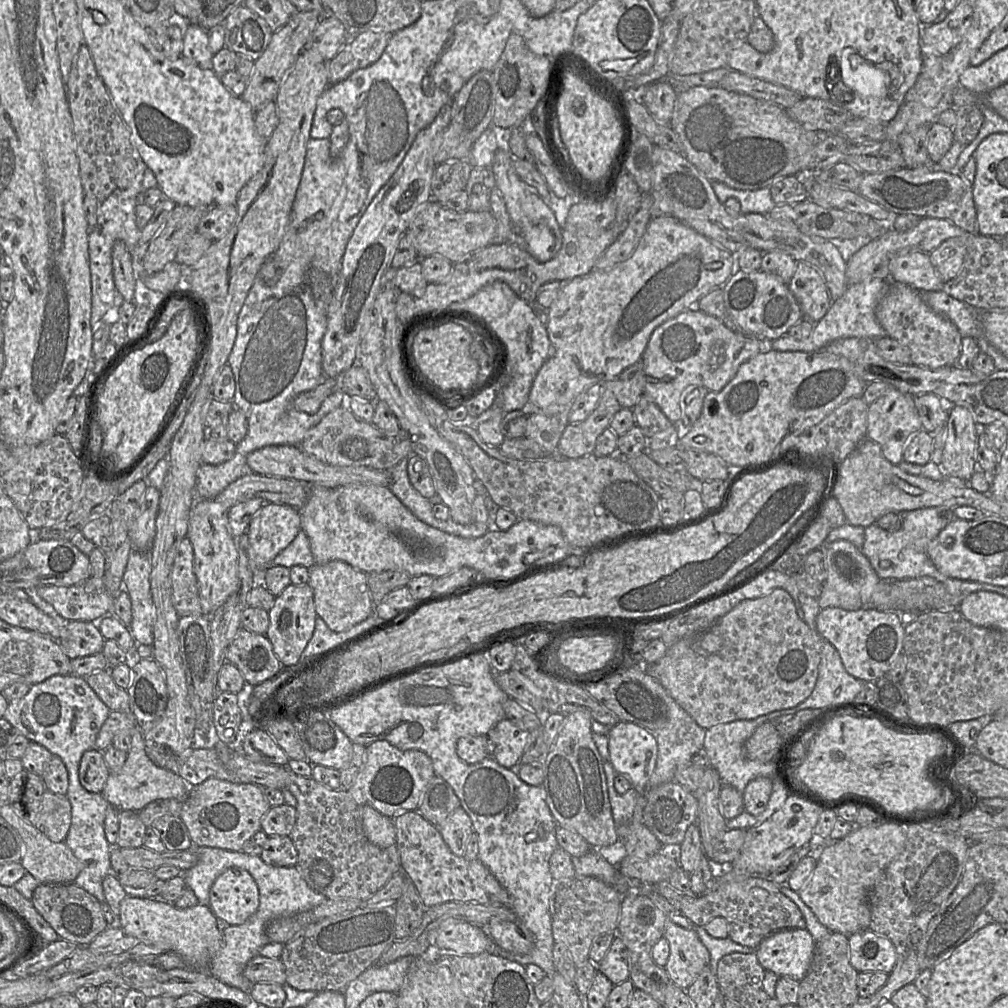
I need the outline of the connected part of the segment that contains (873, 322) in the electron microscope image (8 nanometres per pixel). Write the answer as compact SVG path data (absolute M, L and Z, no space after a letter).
M871 279L848 285L843 295L832 302L825 316L814 324L813 331L807 339L795 339L784 335L771 342L771 349L780 352L815 352L841 338L863 337L876 340L886 336L876 319L875 311L880 300L888 293L890 282Z

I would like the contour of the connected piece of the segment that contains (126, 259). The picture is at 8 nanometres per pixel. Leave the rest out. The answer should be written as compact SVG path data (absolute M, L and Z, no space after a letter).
M117 241L112 249L113 278L124 301L132 302L136 288L136 273L131 255L124 242Z

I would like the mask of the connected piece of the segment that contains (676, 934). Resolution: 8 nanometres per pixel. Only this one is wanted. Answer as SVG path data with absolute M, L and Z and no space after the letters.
M668 920L665 924L663 938L667 940L670 947L669 958L663 968L677 987L686 990L709 964L710 953L694 929L683 928Z

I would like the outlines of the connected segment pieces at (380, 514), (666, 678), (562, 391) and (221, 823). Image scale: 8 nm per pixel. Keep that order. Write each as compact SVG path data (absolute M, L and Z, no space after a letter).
M371 484L349 485L330 489L312 485L308 501L299 508L301 530L307 535L315 565L334 560L343 561L366 574L383 571L404 571L413 576L446 576L463 567L475 570L481 577L516 578L528 570L572 554L573 548L560 528L519 519L508 530L490 528L481 537L468 539L433 528L419 520L388 487Z
M778 588L767 596L742 601L706 631L680 640L659 661L641 666L707 730L803 702L817 681L821 639L799 617L789 593Z
M671 215L653 217L626 261L608 270L592 270L589 274L563 283L558 297L546 313L545 325L554 354L533 380L529 404L538 411L551 405L567 405L589 387L617 378L625 369L640 362L658 326L694 307L711 290L722 288L735 271L734 255L727 249Z
M210 778L190 787L179 817L185 823L194 846L241 851L245 842L261 830L262 818L270 808L258 785Z

